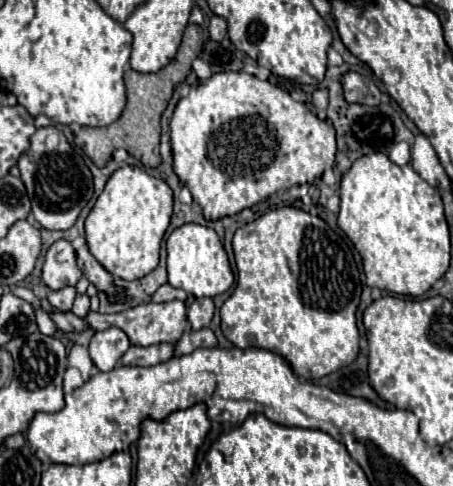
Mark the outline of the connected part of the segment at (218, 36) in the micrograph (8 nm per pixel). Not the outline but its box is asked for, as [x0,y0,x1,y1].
[209,16,227,42]

